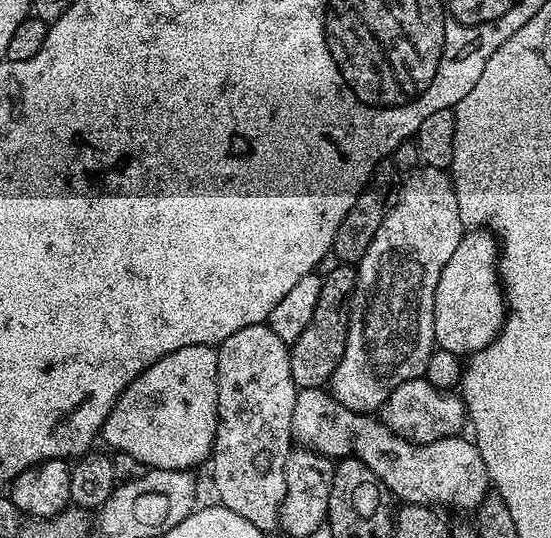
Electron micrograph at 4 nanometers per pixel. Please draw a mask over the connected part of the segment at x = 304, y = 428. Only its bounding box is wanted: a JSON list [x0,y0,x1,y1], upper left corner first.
[290,387,490,510]

